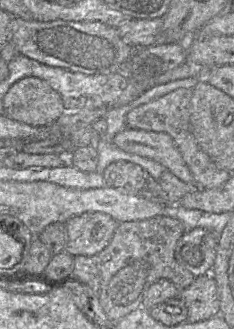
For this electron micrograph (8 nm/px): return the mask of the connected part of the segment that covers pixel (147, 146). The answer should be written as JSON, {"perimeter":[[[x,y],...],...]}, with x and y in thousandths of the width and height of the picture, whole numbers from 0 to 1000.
{"perimeter":[[[543,389],[491,410],[483,435],[534,462],[650,483],[808,562],[838,562],[739,419],[701,401]]]}

